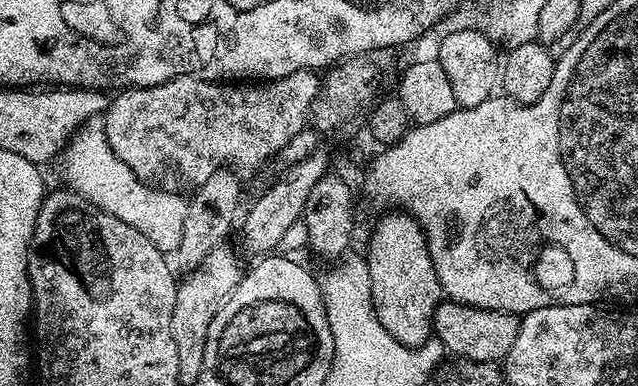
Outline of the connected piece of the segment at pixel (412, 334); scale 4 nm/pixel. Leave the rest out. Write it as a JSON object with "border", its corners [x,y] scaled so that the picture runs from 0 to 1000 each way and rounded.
{"border":[[[603,552],[585,588],[575,674],[586,806],[600,850],[632,896],[650,902],[680,870],[679,824],[694,756],[663,593],[639,552]]]}

